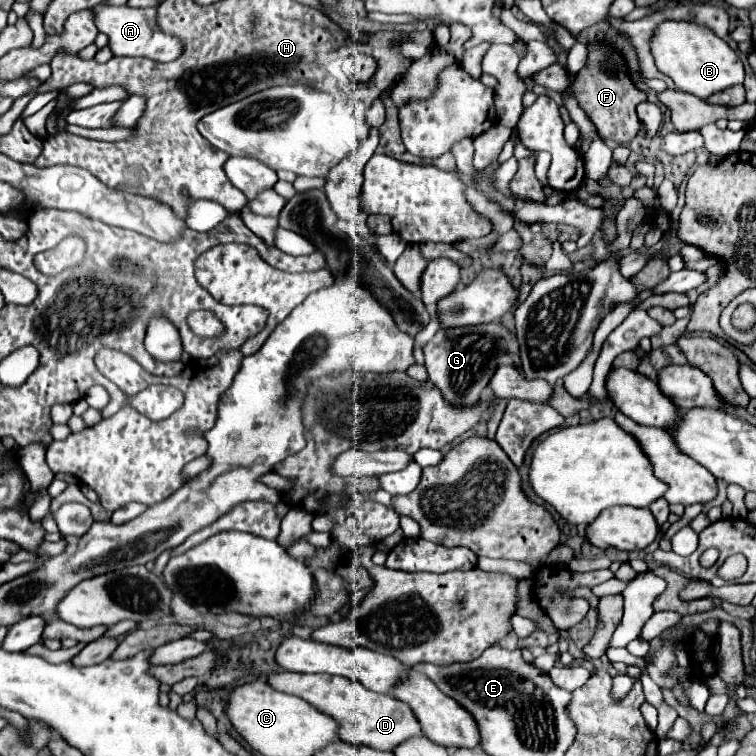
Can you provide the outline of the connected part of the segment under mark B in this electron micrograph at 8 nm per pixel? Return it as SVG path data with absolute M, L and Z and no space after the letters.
M665 20L653 30L649 46L655 66L669 76L679 90L695 94L697 98L707 98L709 94L721 92L733 84L743 84L745 72L736 51L705 24Z

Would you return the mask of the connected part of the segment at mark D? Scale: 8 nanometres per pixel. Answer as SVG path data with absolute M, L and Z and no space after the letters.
M273 672L267 676L267 684L285 694L303 698L311 706L315 706L319 712L325 712L327 716L331 716L339 724L337 736L345 742L365 744L377 750L391 750L411 736L421 736L421 726L417 724L417 718L413 716L411 708L405 702L395 700L389 694L369 692L367 688L351 680L345 680L339 676L325 676L325 674Z

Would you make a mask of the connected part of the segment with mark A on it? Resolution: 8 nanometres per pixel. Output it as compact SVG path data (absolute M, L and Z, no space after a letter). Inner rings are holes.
M101 4L93 8L93 22L99 28L99 32L103 32L109 38L109 48L113 56L145 56L157 62L169 62L181 54L181 42L157 30L155 8L129 8L129 6Z

